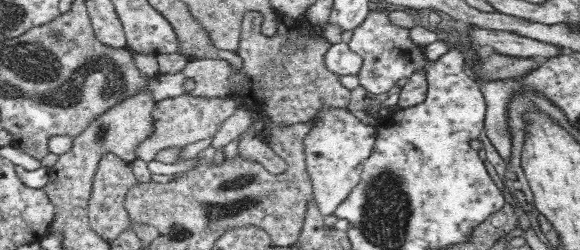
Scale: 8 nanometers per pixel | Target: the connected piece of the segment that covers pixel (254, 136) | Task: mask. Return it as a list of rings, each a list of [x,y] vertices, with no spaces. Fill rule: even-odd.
[[[248,132],[240,139],[239,145],[242,158],[260,162],[270,173],[282,173],[286,169],[286,161],[283,161],[266,142],[262,141],[257,132]]]

